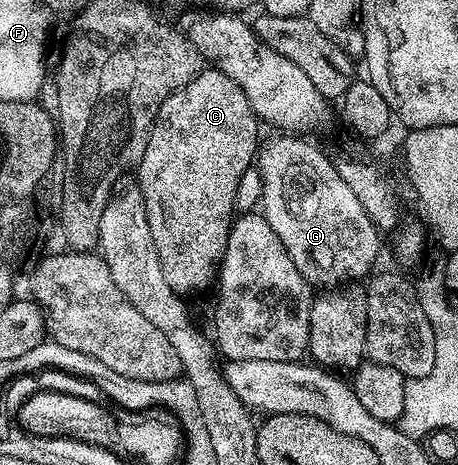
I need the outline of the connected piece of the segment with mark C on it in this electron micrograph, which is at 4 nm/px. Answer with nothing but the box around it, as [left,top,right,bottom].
[135,66,259,298]

